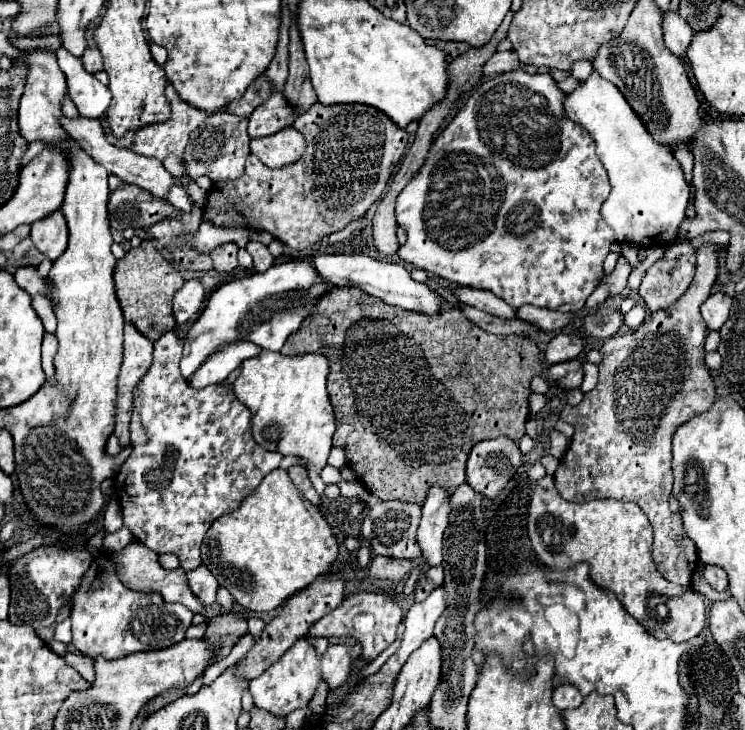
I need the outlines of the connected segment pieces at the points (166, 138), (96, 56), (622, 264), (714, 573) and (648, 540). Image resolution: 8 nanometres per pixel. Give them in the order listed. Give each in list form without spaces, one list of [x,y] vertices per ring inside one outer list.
[[[168,84],[164,94],[166,94],[166,100],[170,102],[170,108],[172,108],[170,118],[166,122],[158,122],[158,124],[150,124],[150,126],[134,130],[134,140],[128,146],[130,152],[146,156],[146,158],[156,158],[156,160],[166,160],[170,154],[182,158],[190,132],[194,132],[208,118],[208,114],[202,114],[202,110],[194,110],[194,106],[190,106],[188,102],[182,102],[178,98],[178,92],[174,90],[174,86]]]
[[[96,48],[84,52],[82,64],[84,64],[84,68],[86,68],[90,74],[96,74],[96,72],[104,70],[104,68],[102,68],[102,56],[100,56],[100,52],[98,52]]]
[[[618,258],[618,264],[612,272],[602,272],[600,284],[608,286],[608,300],[622,294],[622,290],[626,288],[626,280],[628,280],[630,270],[632,270],[632,266],[624,258]]]
[[[706,566],[704,578],[706,578],[706,582],[708,582],[714,590],[718,590],[718,592],[728,590],[728,576],[726,576],[726,572],[724,572],[722,568],[718,568],[718,566]]]
[[[546,474],[538,480],[530,500],[528,538],[536,556],[548,566],[568,568],[578,562],[588,562],[592,580],[598,586],[614,592],[616,598],[622,602],[622,606],[626,606],[626,610],[656,638],[670,638],[672,642],[688,642],[690,638],[698,636],[706,624],[706,610],[702,596],[692,592],[690,588],[684,590],[682,586],[672,584],[666,578],[662,578],[662,574],[658,574],[652,562],[652,526],[646,514],[634,502],[620,502],[612,498],[568,502],[558,494],[554,478]]]

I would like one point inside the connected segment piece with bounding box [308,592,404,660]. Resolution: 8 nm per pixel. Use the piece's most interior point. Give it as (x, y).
(372, 619)

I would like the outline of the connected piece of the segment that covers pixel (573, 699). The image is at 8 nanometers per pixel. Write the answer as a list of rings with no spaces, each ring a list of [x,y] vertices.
[[[560,684],[554,694],[552,694],[552,704],[562,712],[562,710],[568,710],[568,708],[578,708],[582,704],[582,694],[570,686],[570,684]]]

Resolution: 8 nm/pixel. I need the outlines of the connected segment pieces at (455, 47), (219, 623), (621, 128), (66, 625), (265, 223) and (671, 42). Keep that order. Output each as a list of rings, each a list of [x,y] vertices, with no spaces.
[[[430,40],[430,44],[434,44],[436,48],[440,48],[446,54],[446,60],[454,60],[458,54],[464,54],[468,50],[468,44],[464,42],[444,42],[444,40]]]
[[[228,612],[224,616],[216,616],[214,626],[210,626],[204,634],[204,640],[208,646],[214,646],[216,656],[226,658],[232,650],[232,646],[236,644],[238,638],[242,638],[248,632],[248,626],[244,622],[242,616]]]
[[[592,74],[574,92],[566,94],[564,110],[570,120],[574,120],[576,124],[584,126],[590,132],[590,136],[596,142],[596,154],[608,172],[612,192],[608,200],[602,204],[602,218],[614,230],[616,242],[622,242],[622,244],[630,242],[630,244],[644,246],[644,248],[660,246],[660,244],[674,244],[680,234],[682,222],[688,218],[686,210],[692,200],[692,184],[686,182],[684,170],[680,162],[674,158],[674,154],[670,152],[670,148],[650,138],[650,132],[644,130],[642,118],[634,114],[632,106],[626,102],[622,92],[614,84],[604,80],[600,74]]]
[[[64,620],[62,624],[54,624],[54,640],[60,640],[64,644],[70,644],[70,622]]]
[[[316,102],[314,106],[310,106],[308,112],[296,118],[294,128],[302,132],[308,142],[304,156],[286,168],[272,170],[250,154],[250,158],[246,160],[246,170],[238,180],[212,186],[204,208],[204,220],[218,226],[266,230],[290,248],[304,250],[322,240],[322,236],[330,236],[332,232],[342,230],[348,222],[368,212],[368,208],[384,192],[408,144],[408,134],[404,128],[394,126],[394,122],[390,122],[390,118],[382,114],[382,110],[374,110],[374,106],[366,104],[322,106],[320,102]]]
[[[666,12],[662,14],[662,32],[664,32],[664,42],[666,46],[678,56],[686,56],[686,48],[692,40],[692,30],[686,20],[680,18],[678,12]]]

